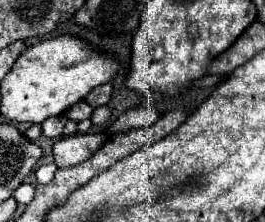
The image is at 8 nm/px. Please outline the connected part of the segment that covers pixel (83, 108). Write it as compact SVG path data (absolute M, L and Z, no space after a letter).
M79 101L65 111L65 117L71 121L83 121L83 119L89 119L91 113L93 113L93 109L85 101Z

